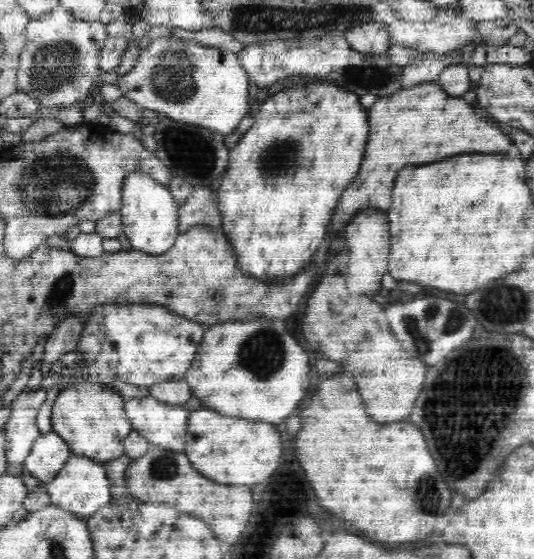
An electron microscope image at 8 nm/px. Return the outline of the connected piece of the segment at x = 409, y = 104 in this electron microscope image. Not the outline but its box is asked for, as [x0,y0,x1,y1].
[331,82,515,229]

